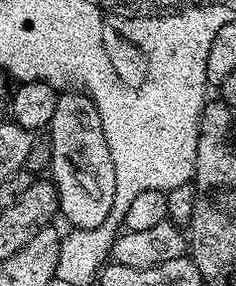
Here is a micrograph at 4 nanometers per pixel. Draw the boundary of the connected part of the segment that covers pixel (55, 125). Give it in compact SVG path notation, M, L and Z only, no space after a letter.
M70 89L59 94L56 101L56 113L52 113L48 134L50 134L48 136L50 144L48 171L52 176L54 188L58 191L58 209L61 218L66 218L71 223L69 226L74 229L96 229L108 217L109 211L113 208L113 197L116 194L116 169L112 165L112 153L108 153L100 113L89 95L78 89Z

